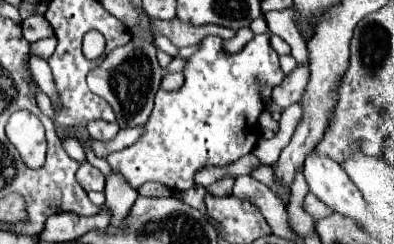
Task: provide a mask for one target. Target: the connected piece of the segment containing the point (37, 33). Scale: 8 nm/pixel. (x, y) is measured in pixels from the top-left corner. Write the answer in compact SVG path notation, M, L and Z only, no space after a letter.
M27 16L23 22L21 22L21 28L23 28L23 36L25 40L31 44L31 42L37 42L45 36L49 36L49 32L53 32L53 28L49 26L49 22L43 18L43 16Z

